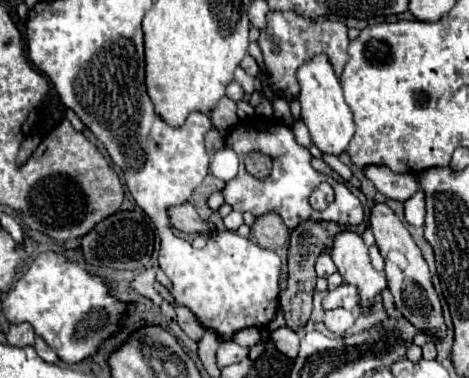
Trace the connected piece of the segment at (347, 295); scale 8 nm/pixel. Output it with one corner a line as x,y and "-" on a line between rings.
342,284
340,288
328,292
328,296
324,298
324,310
332,310
332,308
346,308
346,310
356,310
360,304
358,298
358,288
350,286
350,284

